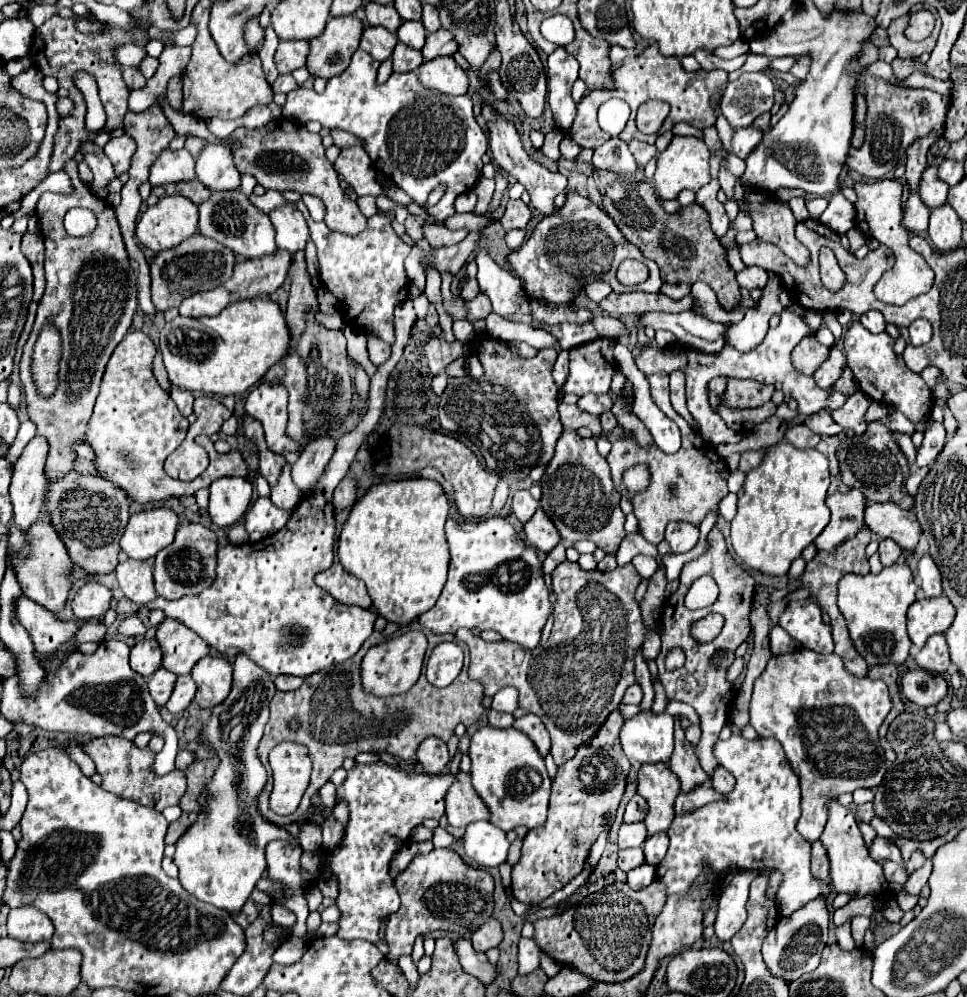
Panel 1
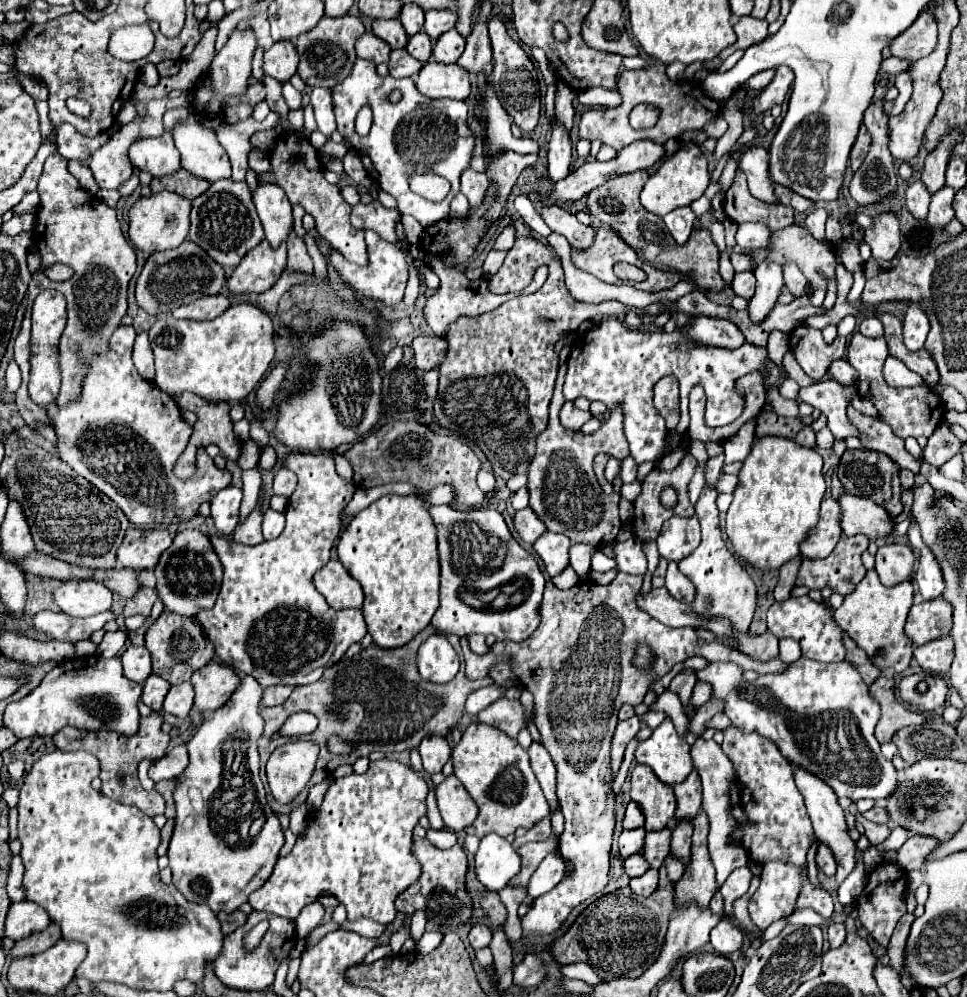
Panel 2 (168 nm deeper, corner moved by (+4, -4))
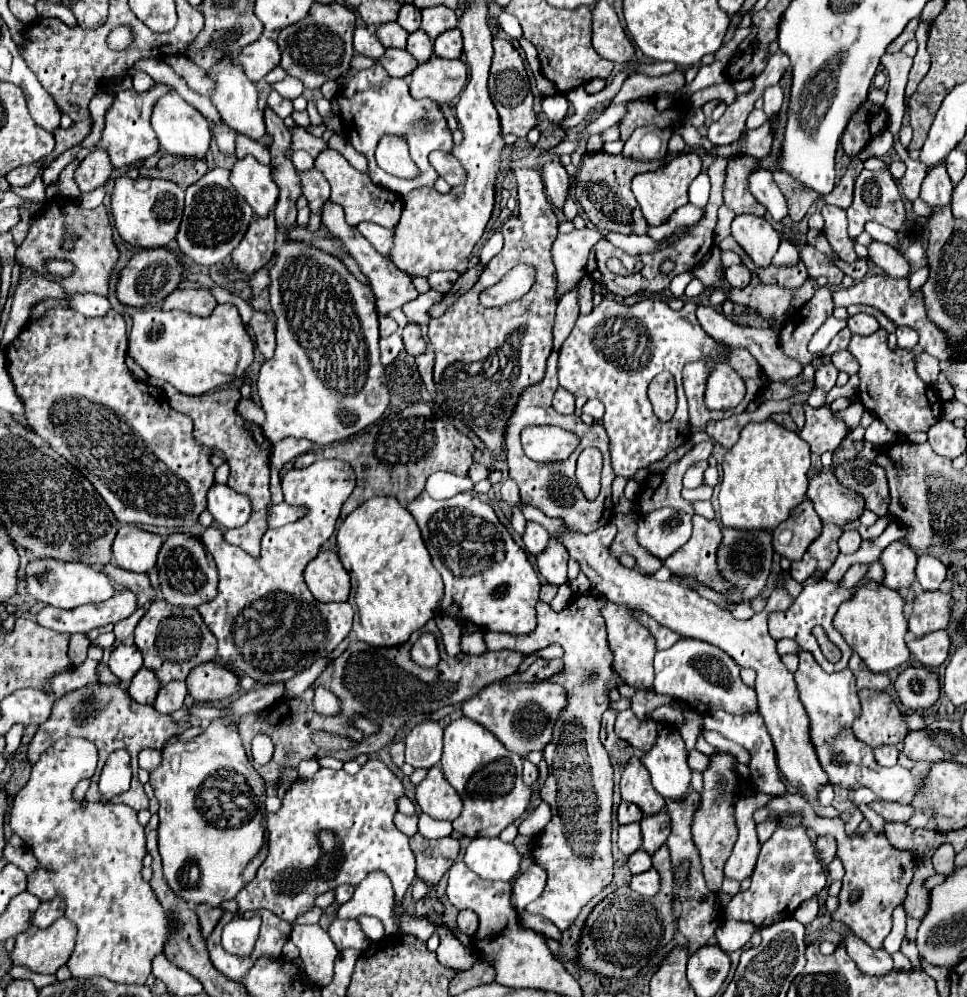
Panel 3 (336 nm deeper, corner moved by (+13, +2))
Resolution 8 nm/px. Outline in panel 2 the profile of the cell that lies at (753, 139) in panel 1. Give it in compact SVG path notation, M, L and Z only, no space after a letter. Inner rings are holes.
M764 146L744 148L738 156L738 170L748 178L750 192L764 202L778 202L774 196L774 184L768 182L768 150Z

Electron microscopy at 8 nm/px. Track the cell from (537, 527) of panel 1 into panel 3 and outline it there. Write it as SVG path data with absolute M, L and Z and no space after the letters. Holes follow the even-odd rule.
M549 540L547 544L547 552L543 552L543 556L537 556L537 566L541 576L555 586L561 586L567 582L567 550L563 548L563 544L559 544L557 540Z

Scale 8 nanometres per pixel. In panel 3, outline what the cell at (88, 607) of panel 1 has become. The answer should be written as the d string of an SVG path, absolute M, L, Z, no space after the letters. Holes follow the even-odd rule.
M35 558L25 568L25 582L27 582L27 594L43 604L51 604L55 608L73 610L83 604L95 604L109 600L109 596L115 592L111 580L95 566L87 566L83 562L63 562L55 558Z

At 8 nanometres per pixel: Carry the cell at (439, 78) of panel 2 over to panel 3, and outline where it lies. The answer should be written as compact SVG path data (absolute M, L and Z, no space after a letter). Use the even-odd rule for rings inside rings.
M433 56L431 60L419 64L411 78L411 96L415 100L435 100L435 102L451 102L459 96L467 82L467 66L463 60L447 60Z

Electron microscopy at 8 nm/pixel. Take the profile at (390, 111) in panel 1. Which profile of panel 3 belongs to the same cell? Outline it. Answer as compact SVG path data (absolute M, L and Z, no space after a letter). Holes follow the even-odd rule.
M375 62L371 68L361 70L353 76L349 76L347 84L341 88L341 120L349 128L347 134L351 138L351 144L357 152L361 152L369 160L369 176L375 184L389 188L401 196L407 192L419 188L419 186L433 186L433 180L439 178L435 168L429 164L429 154L433 150L449 152L453 148L451 130L447 128L445 116L439 110L439 106L433 100L415 100L409 94L409 84L405 78L391 78L385 68ZM355 130L359 138L355 138ZM383 134L403 134L409 140L409 152L413 162L419 168L419 176L413 180L397 178L387 172L383 172L375 162L375 148Z

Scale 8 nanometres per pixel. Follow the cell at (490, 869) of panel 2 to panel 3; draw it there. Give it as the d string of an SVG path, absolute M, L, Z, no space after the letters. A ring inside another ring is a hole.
M473 838L465 850L465 864L481 878L511 882L521 868L521 854L501 838Z

